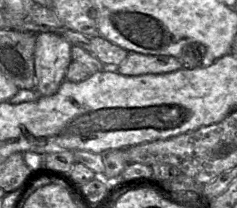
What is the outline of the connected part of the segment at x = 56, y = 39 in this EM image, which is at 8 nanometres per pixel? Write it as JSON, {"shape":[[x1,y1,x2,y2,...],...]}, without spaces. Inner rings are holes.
{"shape":[[40,32,36,37,34,66,36,90,41,96,54,95,65,80,72,61,71,43,56,32]]}

